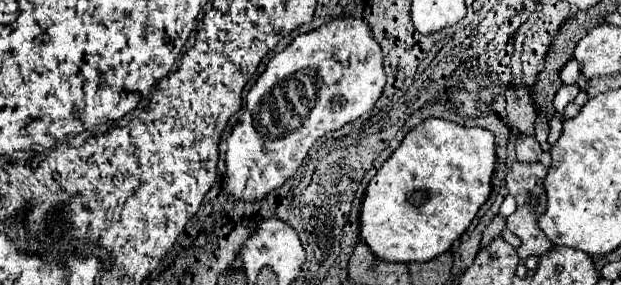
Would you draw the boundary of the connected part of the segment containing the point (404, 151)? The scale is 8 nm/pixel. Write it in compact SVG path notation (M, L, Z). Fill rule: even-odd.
M424 119L418 123L376 171L368 183L360 207L360 237L382 261L394 263L426 263L452 247L452 243L468 229L478 209L486 203L492 185L490 177L496 163L494 135L486 129L466 129L446 119Z

